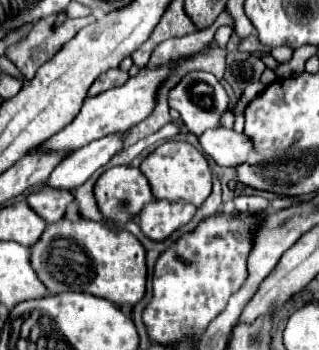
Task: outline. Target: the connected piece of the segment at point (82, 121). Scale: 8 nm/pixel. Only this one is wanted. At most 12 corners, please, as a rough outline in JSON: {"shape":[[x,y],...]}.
{"shape":[[175,65],[141,69],[125,85],[85,99],[67,127],[41,143],[69,155],[125,133],[151,113]]}

